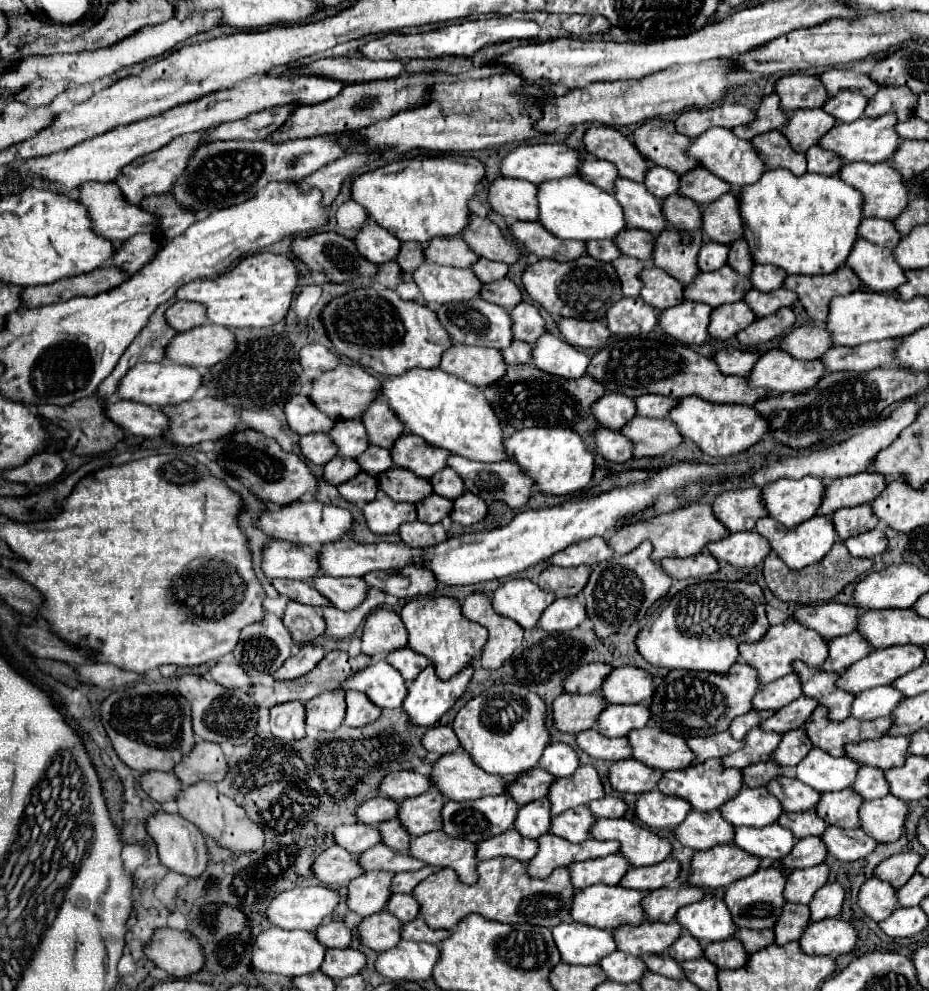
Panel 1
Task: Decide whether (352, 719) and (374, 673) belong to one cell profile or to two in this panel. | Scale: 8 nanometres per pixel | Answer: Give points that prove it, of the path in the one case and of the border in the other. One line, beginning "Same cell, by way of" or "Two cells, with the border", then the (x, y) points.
Two cells, with the border (346, 693), (350, 691), (357, 691), (363, 693), (367, 698), (369, 698), (371, 702), (373, 702), (375, 706), (378, 706), (382, 709)

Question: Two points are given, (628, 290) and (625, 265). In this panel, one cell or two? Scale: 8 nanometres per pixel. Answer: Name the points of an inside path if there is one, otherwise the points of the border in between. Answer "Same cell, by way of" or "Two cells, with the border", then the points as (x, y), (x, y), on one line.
Same cell, by way of (627, 277)

